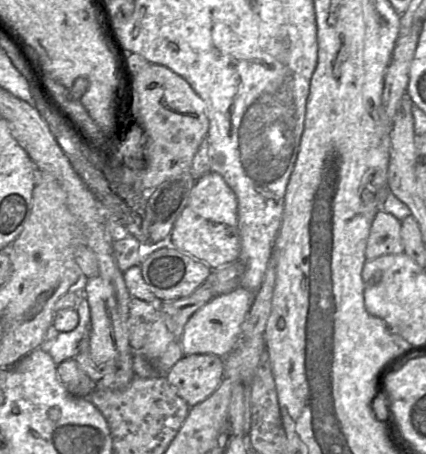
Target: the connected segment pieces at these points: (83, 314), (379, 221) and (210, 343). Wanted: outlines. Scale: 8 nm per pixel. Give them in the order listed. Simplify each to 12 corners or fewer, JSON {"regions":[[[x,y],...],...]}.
{"regions":[[[86,297],[69,332],[51,333],[39,346],[56,365],[74,358],[88,334],[91,314]],[[379,210],[365,257],[404,251],[401,221]],[[255,294],[217,295],[187,321],[184,355],[226,357]]]}

